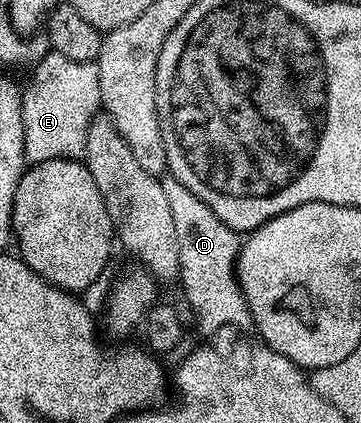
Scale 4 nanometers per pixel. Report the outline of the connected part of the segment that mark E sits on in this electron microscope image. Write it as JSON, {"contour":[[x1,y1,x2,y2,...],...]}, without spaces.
{"contour":[[50,51,33,66,28,77,29,82,24,82,21,95,26,162,38,165,60,157,80,158,93,118,102,108,96,64,67,59,67,55]]}

